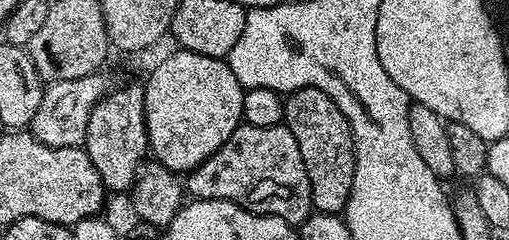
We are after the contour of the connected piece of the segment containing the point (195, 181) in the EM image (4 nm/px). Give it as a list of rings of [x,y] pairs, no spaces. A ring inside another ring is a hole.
[[[244,124],[235,128],[235,132],[231,132],[231,136],[223,145],[216,150],[203,164],[199,164],[194,170],[188,171],[187,174],[187,190],[189,190],[194,199],[212,200],[218,198],[224,202],[233,202],[236,206],[242,206],[243,209],[249,210],[252,214],[273,214],[276,218],[282,218],[283,221],[290,224],[300,224],[309,217],[313,210],[313,201],[311,200],[311,184],[307,180],[307,168],[303,164],[303,152],[299,152],[299,144],[295,140],[295,136],[289,131],[289,127],[282,124],[280,126],[272,126],[271,128],[255,128],[254,126],[246,126]]]

